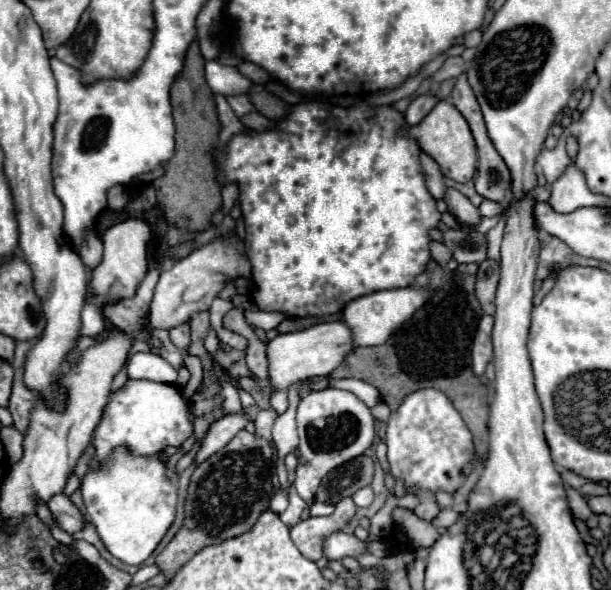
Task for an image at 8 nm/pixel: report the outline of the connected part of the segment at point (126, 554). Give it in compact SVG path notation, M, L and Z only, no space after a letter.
M116 448L112 458L100 462L98 470L88 470L82 480L86 514L96 528L106 550L128 566L144 564L156 550L176 516L178 476L156 456L134 456Z

